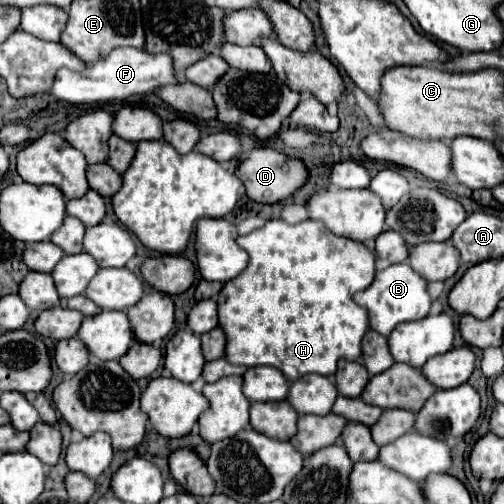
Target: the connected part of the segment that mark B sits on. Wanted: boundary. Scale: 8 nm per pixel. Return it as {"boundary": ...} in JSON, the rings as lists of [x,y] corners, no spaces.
{"boundary":[[[408,263],[390,265],[388,269],[378,271],[374,277],[374,283],[368,289],[356,293],[354,299],[358,301],[358,305],[368,309],[370,327],[374,331],[380,331],[380,335],[384,337],[390,337],[390,333],[398,323],[424,319],[432,305],[432,297],[428,293],[428,281],[422,275],[418,275]]]}

